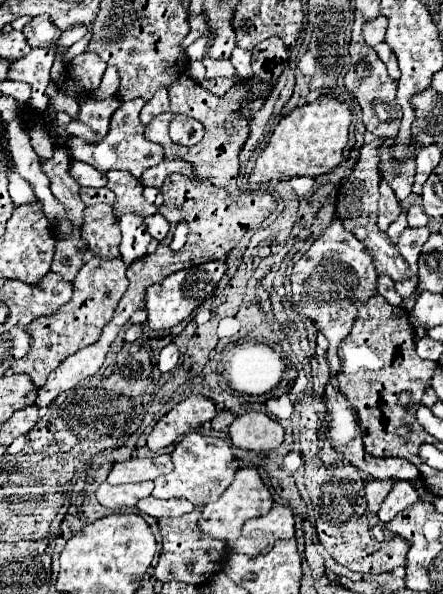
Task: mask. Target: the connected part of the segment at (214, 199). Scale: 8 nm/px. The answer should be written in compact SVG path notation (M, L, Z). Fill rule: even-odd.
M179 76L179 80L175 80L175 84L169 90L169 102L171 102L169 110L159 114L145 128L145 138L151 142L159 142L165 148L165 158L187 160L195 168L195 180L207 180L207 184L197 184L189 176L171 174L165 178L165 184L161 186L163 204L159 206L159 214L167 218L167 222L171 224L171 230L175 230L175 226L179 222L187 222L189 224L189 240L181 252L173 252L169 248L173 232L169 230L169 234L159 242L159 246L153 254L147 254L141 258L139 264L129 266L129 270L127 270L129 288L127 288L125 296L121 298L113 320L105 326L101 340L97 344L87 346L85 350L79 350L77 354L69 356L57 370L53 370L49 374L47 384L43 388L39 388L39 398L37 398L39 408L49 406L49 402L55 396L73 388L77 382L93 376L103 366L107 350L109 350L111 342L117 338L121 326L129 320L129 316L135 310L141 308L147 286L161 282L169 274L189 268L193 264L203 264L209 260L225 258L229 254L229 250L237 246L237 242L243 238L243 234L247 230L253 230L255 226L259 226L277 208L277 200L269 192L243 192L237 186L239 152L249 136L249 122L251 122L253 114L257 110L261 110L261 106L263 106L261 100L251 100L249 88L235 86L223 98L215 98L211 92L201 88L193 78ZM247 102L251 104L251 108L247 112L243 112L243 104L247 104ZM175 114L185 114L185 116L199 120L205 128L205 138L191 148L173 144L169 138L169 122L173 120Z

